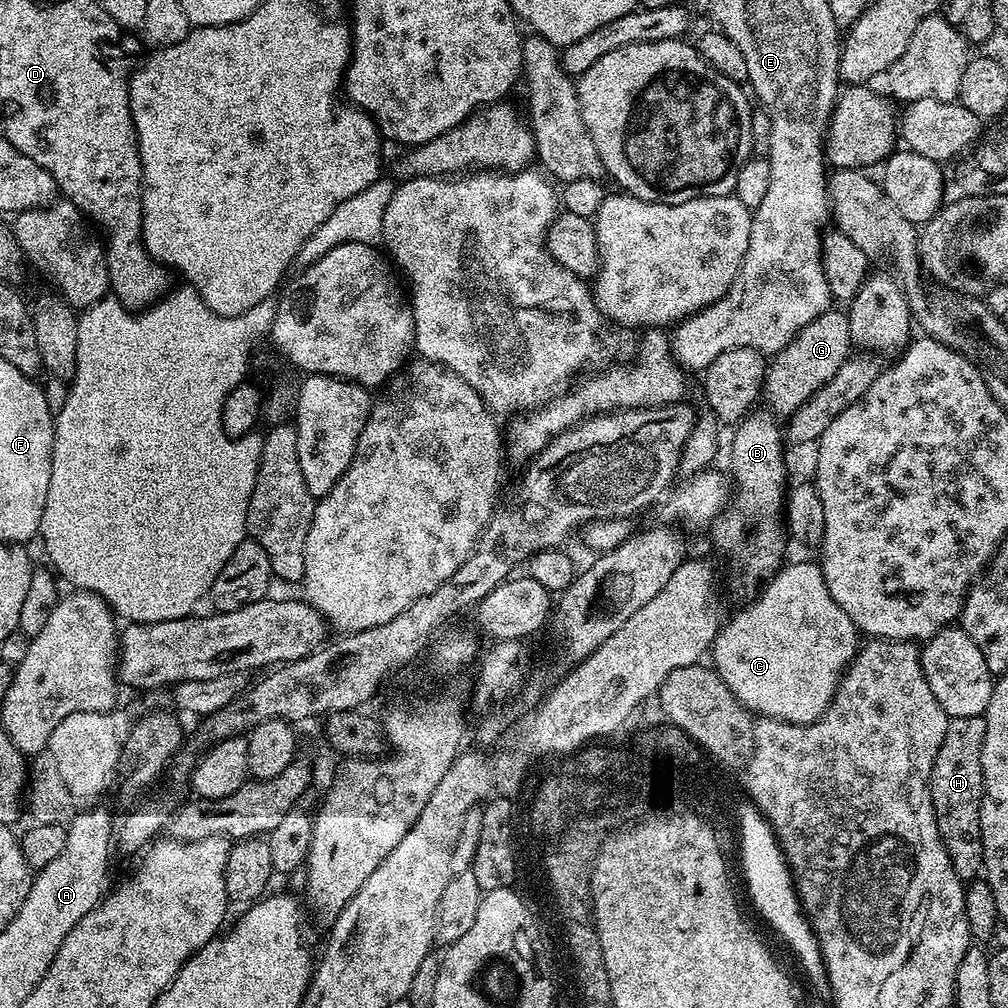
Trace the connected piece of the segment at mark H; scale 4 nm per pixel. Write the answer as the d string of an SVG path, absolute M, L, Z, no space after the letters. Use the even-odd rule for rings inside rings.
M983 716L970 718L951 717L946 738L938 750L938 758L932 767L932 805L936 811L938 834L950 854L950 862L961 880L971 882L984 871L984 847L982 846L982 822L980 807L984 801L984 771L982 770L982 746L986 742L986 722Z

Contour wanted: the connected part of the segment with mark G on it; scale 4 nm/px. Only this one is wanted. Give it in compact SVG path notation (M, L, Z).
M830 308L823 312L812 323L808 323L796 336L796 372L765 373L764 400L772 404L771 409L783 418L791 417L810 397L822 386L834 378L834 374L841 369L852 352L852 334L849 328L848 315L845 311Z

